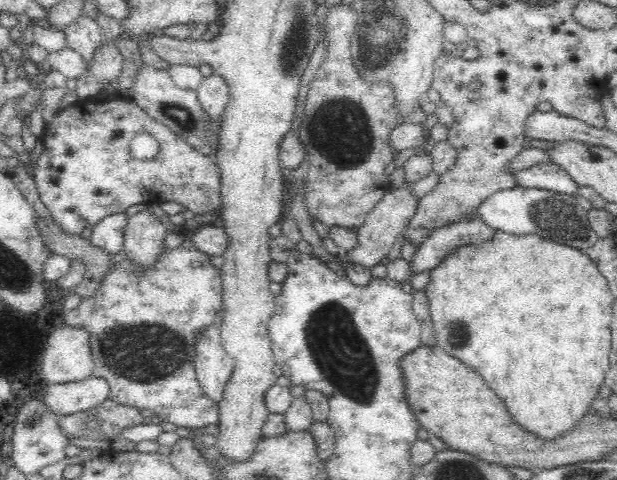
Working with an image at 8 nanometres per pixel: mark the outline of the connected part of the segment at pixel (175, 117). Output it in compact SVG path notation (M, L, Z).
M144 65L128 94L130 99L135 100L139 107L151 116L151 119L167 126L201 155L211 159L217 157L222 133L221 117L214 117L206 111L199 101L196 90L181 89L175 85L168 71L156 70L153 66Z

